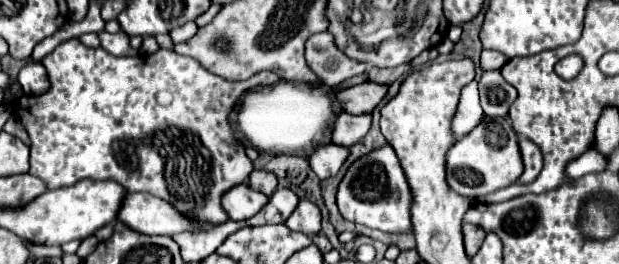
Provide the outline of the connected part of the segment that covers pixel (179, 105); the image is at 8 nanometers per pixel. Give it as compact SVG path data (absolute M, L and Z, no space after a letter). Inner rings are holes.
M68 39L60 43L52 53L42 59L48 77L50 89L42 95L24 95L16 103L16 115L22 119L30 139L30 175L42 179L48 189L68 187L80 179L114 179L124 185L128 191L146 191L156 197L170 201L180 213L190 215L192 219L206 219L212 227L228 221L226 211L220 205L222 195L248 179L254 165L246 155L242 141L234 137L230 127L230 113L238 99L258 85L274 85L278 77L270 71L262 71L248 81L232 83L222 77L216 77L202 69L192 57L178 55L176 51L156 51L152 55L138 57L114 57L102 47L92 49L82 45L78 39ZM172 131L172 147L176 159L182 161L180 171L180 193L168 189L164 175L166 161L158 151L158 135Z

